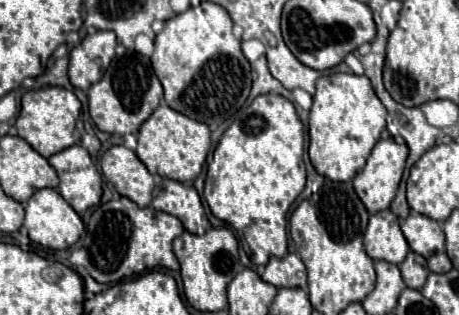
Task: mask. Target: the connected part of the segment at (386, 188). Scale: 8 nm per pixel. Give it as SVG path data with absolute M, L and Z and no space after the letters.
M393 137L387 139L379 139L371 151L371 155L367 157L367 165L355 175L353 179L353 187L359 195L359 199L365 203L369 213L377 213L389 207L389 203L393 201L403 169L405 169L405 161L409 155L409 147L405 143L397 143Z

